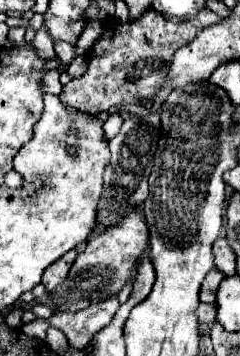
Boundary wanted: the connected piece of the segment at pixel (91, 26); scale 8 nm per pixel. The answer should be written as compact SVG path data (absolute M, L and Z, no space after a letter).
M92 21L87 24L83 33L79 37L76 43L76 56L85 56L89 49L92 47L93 43L99 38L104 31L103 21Z

